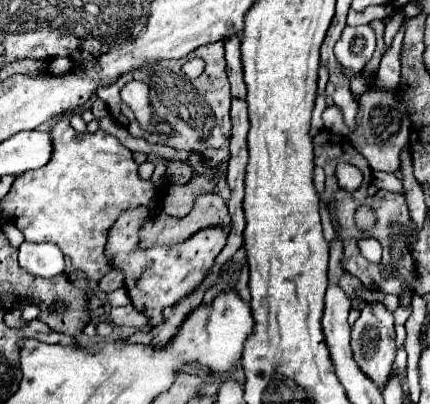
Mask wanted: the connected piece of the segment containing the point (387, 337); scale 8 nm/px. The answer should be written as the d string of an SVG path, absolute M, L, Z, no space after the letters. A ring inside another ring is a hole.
M370 302L364 306L360 318L352 326L352 350L362 372L368 374L378 386L384 386L388 372L392 372L396 344L394 344L394 314L382 302Z

